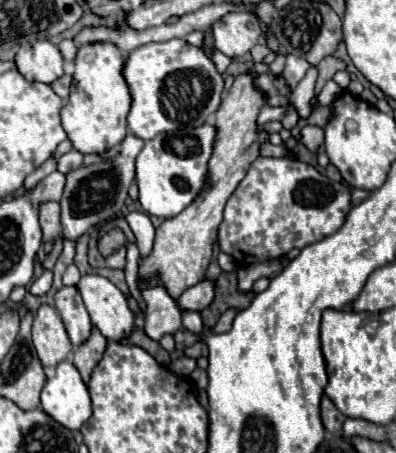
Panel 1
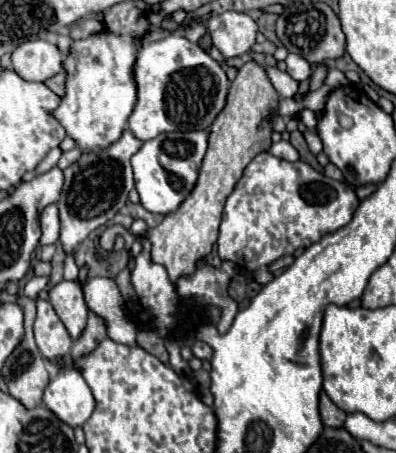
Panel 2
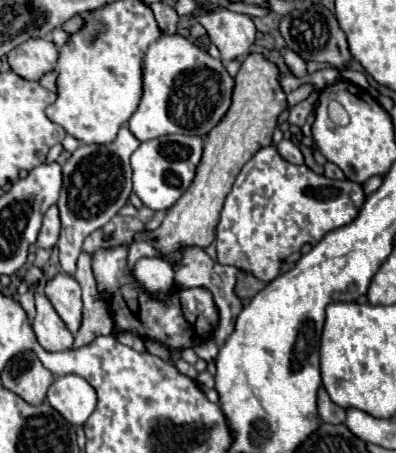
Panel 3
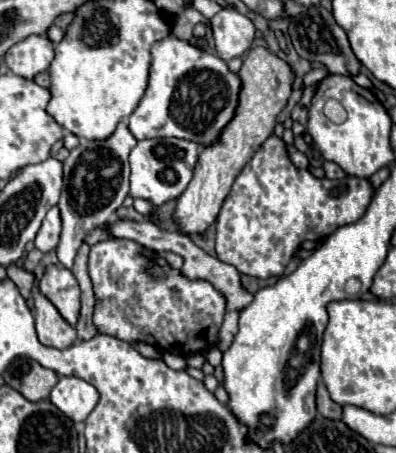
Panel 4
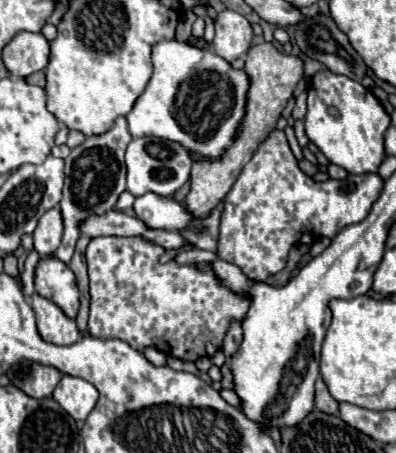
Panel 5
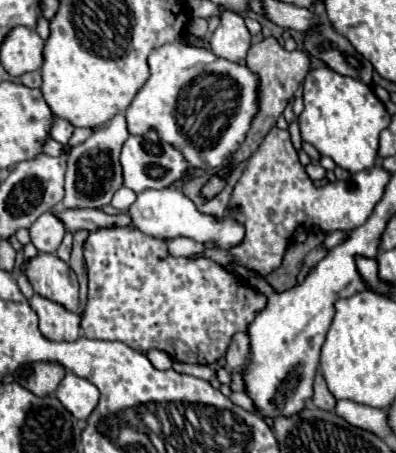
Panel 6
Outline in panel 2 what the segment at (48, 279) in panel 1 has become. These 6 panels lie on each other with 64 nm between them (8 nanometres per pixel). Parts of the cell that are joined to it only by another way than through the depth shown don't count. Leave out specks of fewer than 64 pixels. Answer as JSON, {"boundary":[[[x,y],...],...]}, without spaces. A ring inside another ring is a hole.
{"boundary":[[[34,276],[25,284],[25,287],[23,288],[23,293],[27,297],[37,297],[39,292],[41,292],[46,287],[48,282],[49,276]]]}

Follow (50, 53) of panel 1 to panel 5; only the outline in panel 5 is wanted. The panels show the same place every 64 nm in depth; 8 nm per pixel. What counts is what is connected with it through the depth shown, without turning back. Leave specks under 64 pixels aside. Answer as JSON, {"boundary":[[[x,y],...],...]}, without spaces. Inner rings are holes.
{"boundary":[[[20,32],[2,50],[2,60],[12,76],[26,78],[46,68],[50,60],[50,42],[42,34]]]}

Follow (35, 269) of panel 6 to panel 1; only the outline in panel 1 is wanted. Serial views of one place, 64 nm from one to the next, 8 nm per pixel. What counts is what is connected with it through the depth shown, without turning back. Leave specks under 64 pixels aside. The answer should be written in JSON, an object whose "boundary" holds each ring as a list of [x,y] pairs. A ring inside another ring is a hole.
{"boundary":[[[64,286],[62,290],[56,292],[54,300],[56,300],[56,310],[60,312],[62,322],[66,326],[66,332],[70,336],[70,342],[74,346],[84,344],[84,340],[88,340],[88,336],[92,334],[94,326],[92,326],[90,316],[84,308],[80,292],[76,288]]]}

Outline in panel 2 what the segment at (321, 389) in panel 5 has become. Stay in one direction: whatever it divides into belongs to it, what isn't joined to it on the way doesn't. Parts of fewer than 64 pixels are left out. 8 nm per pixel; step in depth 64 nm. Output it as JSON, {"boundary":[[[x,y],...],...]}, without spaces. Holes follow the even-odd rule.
{"boundary":[[[324,392],[320,394],[320,416],[328,428],[342,428],[346,420],[346,412],[342,412]]]}

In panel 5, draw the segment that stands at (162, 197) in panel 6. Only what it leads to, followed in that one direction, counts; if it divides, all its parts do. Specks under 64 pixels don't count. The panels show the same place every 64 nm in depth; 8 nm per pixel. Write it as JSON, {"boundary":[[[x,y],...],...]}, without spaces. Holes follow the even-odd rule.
{"boundary":[[[152,192],[136,198],[134,212],[150,228],[164,228],[164,230],[180,230],[194,220],[186,212],[182,202],[176,202],[172,198],[160,198]]]}

